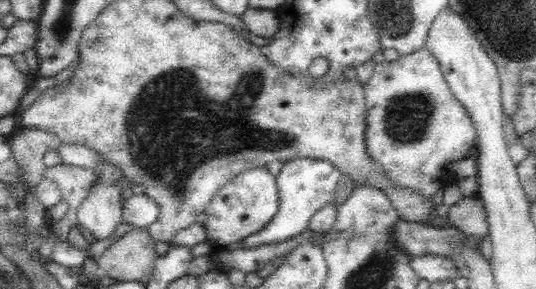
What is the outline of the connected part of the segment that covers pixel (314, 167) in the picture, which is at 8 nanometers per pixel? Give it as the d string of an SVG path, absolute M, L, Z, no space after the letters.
M297 158L285 162L280 172L275 176L277 189L279 189L278 214L263 228L263 231L248 236L238 244L243 247L254 247L270 242L276 243L305 232L309 229L311 216L333 201L341 175L342 172L337 170L337 167L325 160Z

